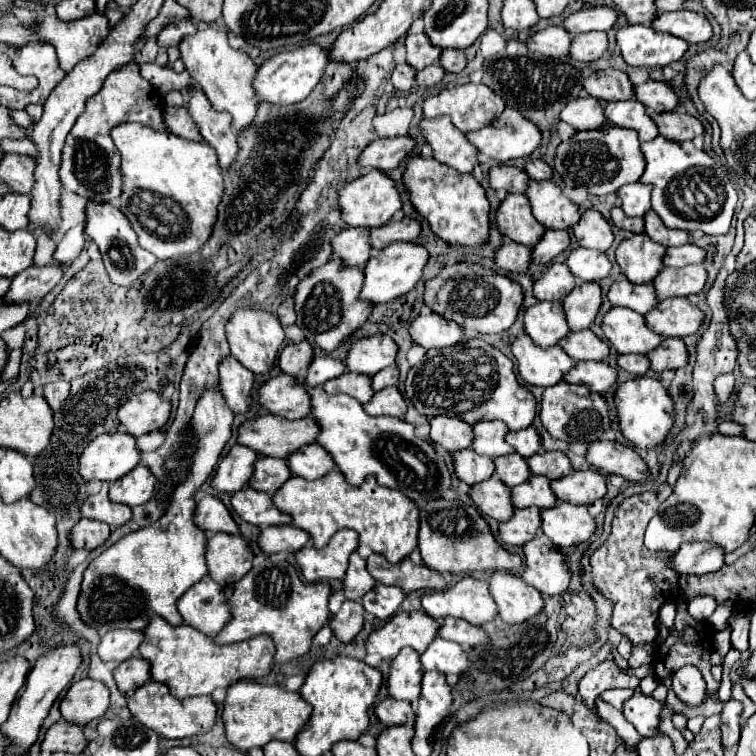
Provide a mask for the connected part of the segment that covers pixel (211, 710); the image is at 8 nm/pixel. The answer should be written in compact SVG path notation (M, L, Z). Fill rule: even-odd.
M148 681L146 685L138 687L128 697L128 709L138 721L154 729L160 737L168 737L168 739L184 739L184 737L208 733L218 717L218 707L212 701L212 697L188 697L186 701L178 701L170 695L170 689L166 689L166 685L158 681Z

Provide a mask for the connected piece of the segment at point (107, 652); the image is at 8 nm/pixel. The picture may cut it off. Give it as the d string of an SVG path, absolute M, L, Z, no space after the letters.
M114 629L102 637L102 641L98 645L98 655L102 661L122 663L138 653L142 639L144 639L142 631Z

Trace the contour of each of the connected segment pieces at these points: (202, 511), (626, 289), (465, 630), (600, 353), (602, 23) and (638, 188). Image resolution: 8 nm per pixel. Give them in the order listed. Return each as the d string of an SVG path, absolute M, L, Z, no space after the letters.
M206 495L204 499L198 501L194 521L204 531L214 531L214 533L222 531L222 533L230 533L230 535L240 533L230 511L226 509L226 505L216 495Z
M626 279L612 283L612 287L608 291L608 299L614 307L628 307L628 309L642 313L642 315L650 313L660 303L652 283L636 285Z
M444 617L442 619L442 629L440 629L440 637L460 643L462 647L476 647L482 643L488 643L490 637L482 627L474 627L468 621L462 619L454 619L454 617Z
M590 329L570 333L570 337L564 337L560 341L560 347L576 361L604 361L610 353L608 345Z
M586 7L578 13L572 13L564 19L564 27L572 33L590 33L590 31L608 31L616 25L618 13L610 7Z
M636 181L636 183L630 183L622 189L618 189L618 197L620 197L622 209L628 217L644 217L650 211L652 187Z

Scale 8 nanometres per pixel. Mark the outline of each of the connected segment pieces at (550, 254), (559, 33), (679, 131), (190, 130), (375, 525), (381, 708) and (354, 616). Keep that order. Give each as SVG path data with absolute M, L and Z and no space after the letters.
M548 229L542 235L542 241L532 249L534 253L534 263L546 265L554 257L558 257L562 251L566 251L570 245L570 233L568 231L552 231Z
M546 27L542 31L536 31L526 41L530 51L542 53L546 57L566 57L570 53L572 35L564 27Z
M680 111L660 113L660 115L654 115L654 121L658 125L660 135L670 137L670 141L690 141L694 137L704 135L704 127L700 119L688 113L680 113Z
M166 107L164 109L164 121L174 135L188 139L188 141L202 141L198 127L194 125L190 113L184 107Z
M330 471L316 481L292 475L272 499L280 511L292 515L294 527L304 529L318 549L328 545L332 535L340 529L354 529L360 535L360 545L368 545L374 553L384 555L394 565L408 557L418 545L418 505L398 489L382 487L374 475L366 477L360 487L348 485L346 477L338 471Z
M392 697L384 699L378 707L376 707L376 715L380 719L380 723L384 727L392 727L392 725L406 725L410 721L416 719L416 713L412 709L412 705L408 701L396 701Z
M344 601L342 609L336 613L336 617L330 619L334 637L338 637L342 643L352 643L356 639L356 635L362 631L362 617L364 617L362 603Z

